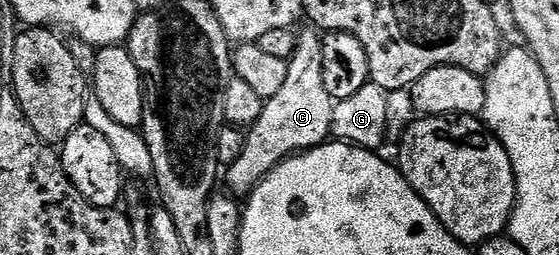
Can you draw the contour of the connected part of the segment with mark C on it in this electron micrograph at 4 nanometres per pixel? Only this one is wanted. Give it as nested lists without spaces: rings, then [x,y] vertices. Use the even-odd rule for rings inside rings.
[[[307,26],[307,29],[302,33],[298,33],[297,39],[295,41],[295,49],[291,55],[291,59],[287,61],[287,73],[285,74],[285,83],[281,86],[281,90],[277,90],[277,94],[273,94],[273,98],[269,98],[263,105],[261,110],[261,118],[257,118],[257,122],[253,122],[251,128],[246,129],[245,132],[245,150],[241,150],[241,154],[237,157],[237,162],[233,162],[229,165],[225,172],[225,180],[227,176],[226,187],[229,189],[232,196],[236,198],[246,198],[251,195],[252,190],[258,186],[258,184],[268,176],[274,168],[282,160],[287,160],[290,156],[296,154],[302,154],[309,151],[311,148],[318,148],[321,144],[328,143],[329,137],[331,136],[331,123],[333,122],[333,110],[336,106],[336,101],[332,100],[329,90],[325,90],[325,82],[321,79],[321,46],[323,41],[321,39],[320,33],[316,31],[314,27]]]

